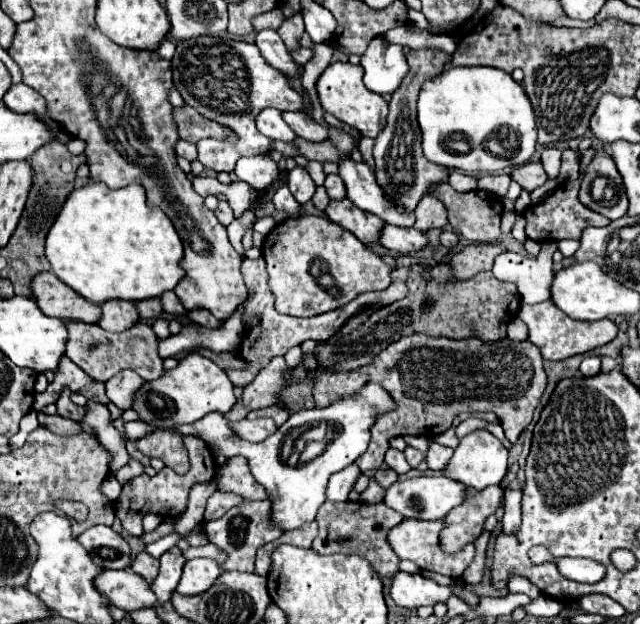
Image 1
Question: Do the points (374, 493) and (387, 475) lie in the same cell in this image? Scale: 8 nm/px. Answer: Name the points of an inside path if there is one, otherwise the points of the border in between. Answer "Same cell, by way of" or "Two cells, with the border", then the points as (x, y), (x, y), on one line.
Two cells, with the border (372, 475), (376, 478), (376, 481), (378, 481), (378, 483), (380, 483), (380, 485), (384, 487), (385, 490)

